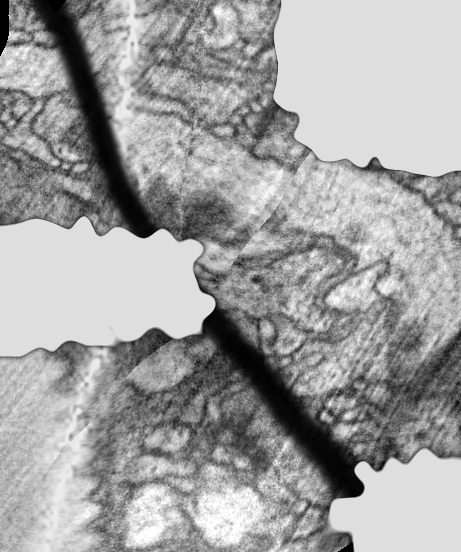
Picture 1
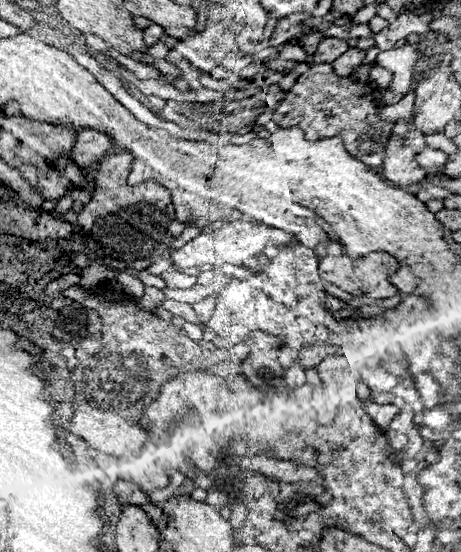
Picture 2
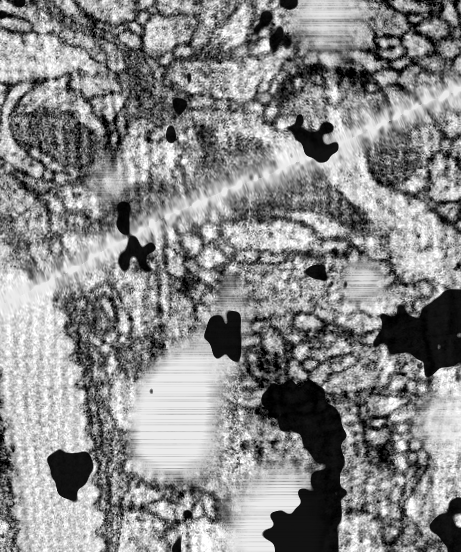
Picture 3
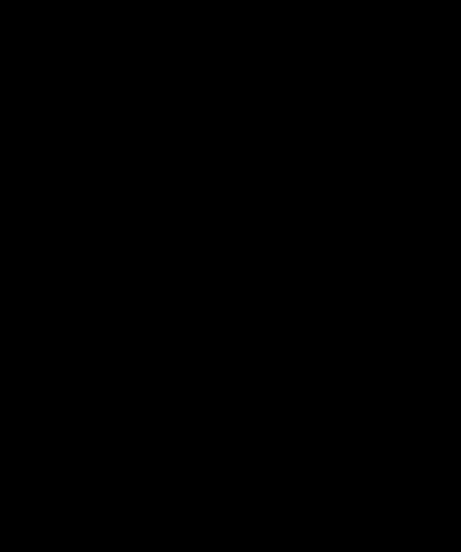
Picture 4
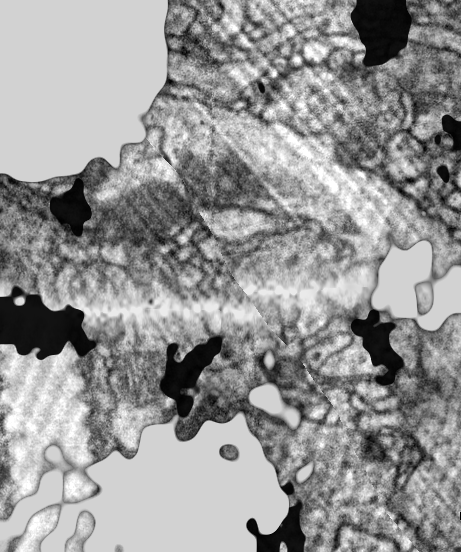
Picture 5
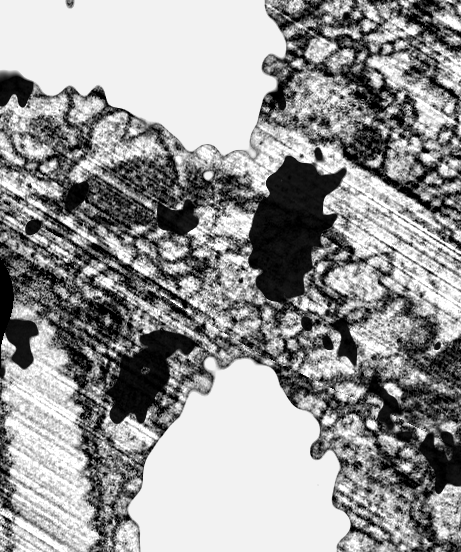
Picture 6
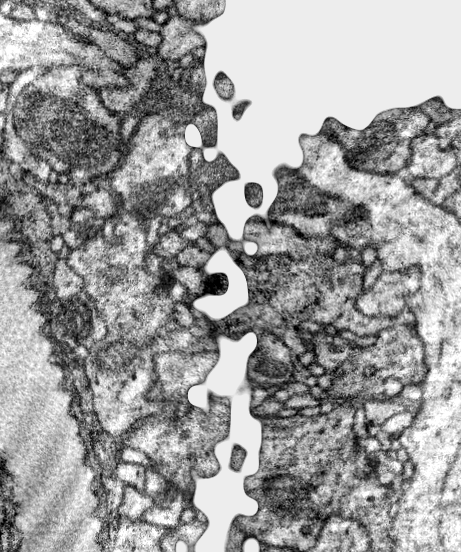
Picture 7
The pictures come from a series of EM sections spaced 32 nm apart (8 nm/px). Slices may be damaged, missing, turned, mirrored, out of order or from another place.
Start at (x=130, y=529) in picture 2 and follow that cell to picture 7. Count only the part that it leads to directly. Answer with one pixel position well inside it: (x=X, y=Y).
(x=136, y=548)

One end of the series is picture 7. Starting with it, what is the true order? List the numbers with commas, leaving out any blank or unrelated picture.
7, 3, 5, 1, 6, 2

